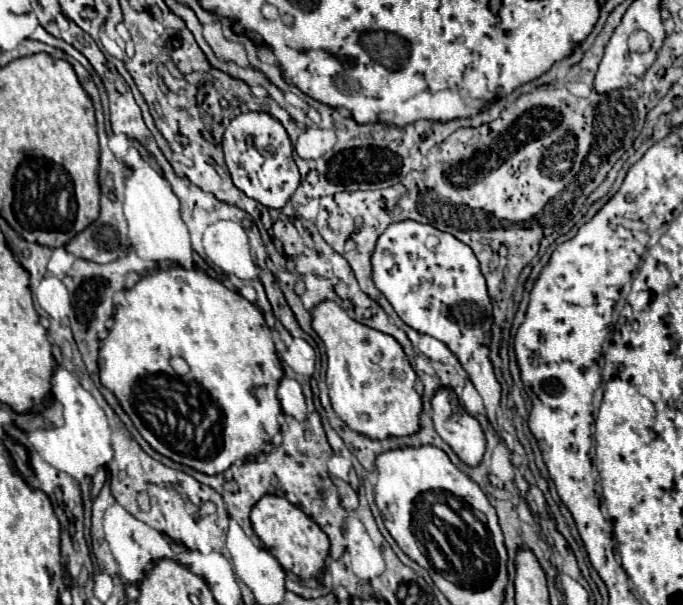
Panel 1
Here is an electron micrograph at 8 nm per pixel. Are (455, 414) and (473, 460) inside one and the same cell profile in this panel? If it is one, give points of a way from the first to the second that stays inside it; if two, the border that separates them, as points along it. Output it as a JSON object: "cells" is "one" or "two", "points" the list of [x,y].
{"cells":"one","points":[[452,425],[470,448]]}

